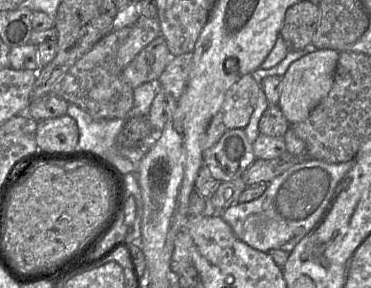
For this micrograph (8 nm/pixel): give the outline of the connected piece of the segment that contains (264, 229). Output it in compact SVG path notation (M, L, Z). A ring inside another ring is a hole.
M304 159L271 180L259 198L246 203L236 202L224 210L221 217L229 224L235 235L250 247L265 253L272 249L280 249L290 253L322 221L337 185L353 167L353 164L353 161L333 164Z

